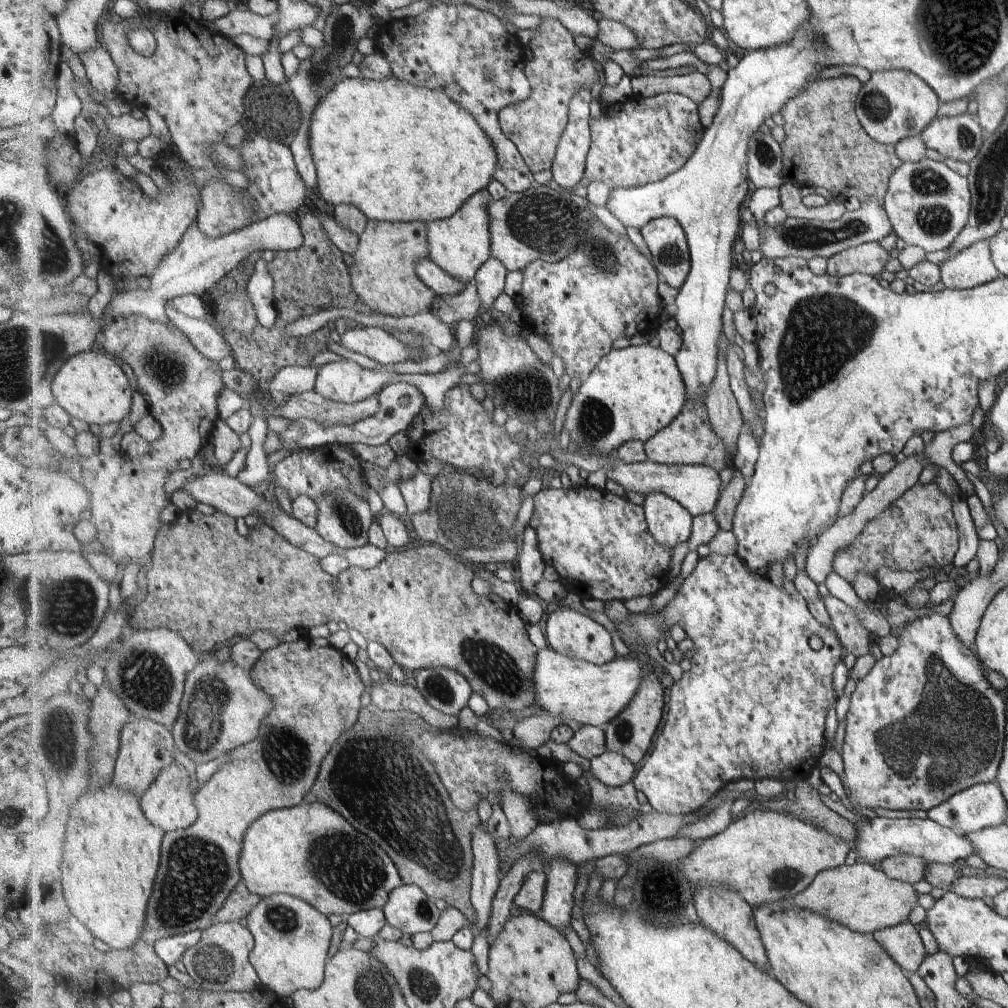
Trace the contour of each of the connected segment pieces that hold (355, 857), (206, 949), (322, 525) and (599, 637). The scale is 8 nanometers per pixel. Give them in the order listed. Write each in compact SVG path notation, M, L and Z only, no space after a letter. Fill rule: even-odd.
M303 802L260 816L245 831L240 871L254 895L264 898L287 893L307 900L327 916L383 909L393 890L403 884L400 869L389 854L321 802Z
M239 921L217 923L204 931L201 940L184 955L183 963L187 972L209 991L255 991L262 988L260 976L250 959L255 947L256 937L248 925L243 926Z
M339 489L325 493L316 500L316 503L320 510L316 529L326 541L333 543L341 550L362 547L370 542L369 528L377 516L371 514L369 502L365 497L359 496L351 489Z
M562 607L558 611L551 613L544 624L548 646L565 656L583 659L599 666L607 663L611 664L619 656L615 652L615 646L613 646L611 631L609 632L607 628L603 628L593 618L589 618L589 615Z

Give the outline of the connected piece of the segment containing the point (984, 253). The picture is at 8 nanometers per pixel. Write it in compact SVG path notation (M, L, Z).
M987 239L972 242L945 259L938 266L944 288L965 290L999 278L1001 274L990 256L989 244Z

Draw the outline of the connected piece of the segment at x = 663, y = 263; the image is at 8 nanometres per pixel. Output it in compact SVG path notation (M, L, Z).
M665 215L649 221L641 234L653 256L658 272L666 282L680 289L692 270L688 236L682 224Z

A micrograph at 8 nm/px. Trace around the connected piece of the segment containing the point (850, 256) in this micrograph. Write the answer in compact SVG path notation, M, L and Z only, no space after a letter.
M873 241L848 248L827 260L827 272L833 276L865 273L871 276L879 274L888 262L888 252Z

